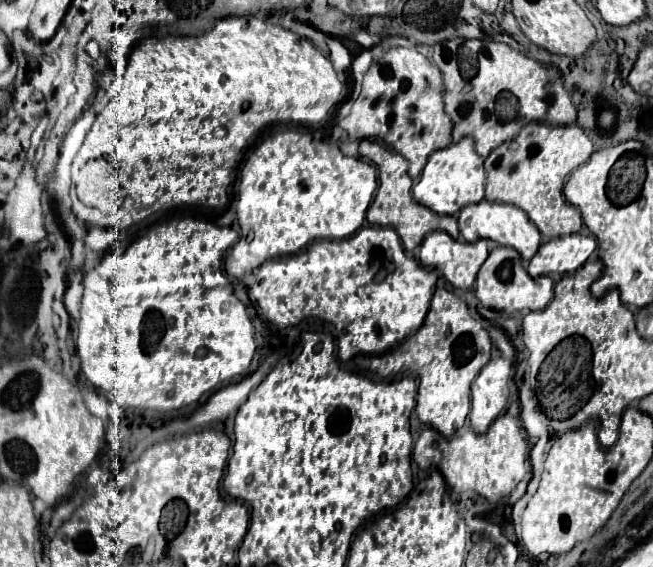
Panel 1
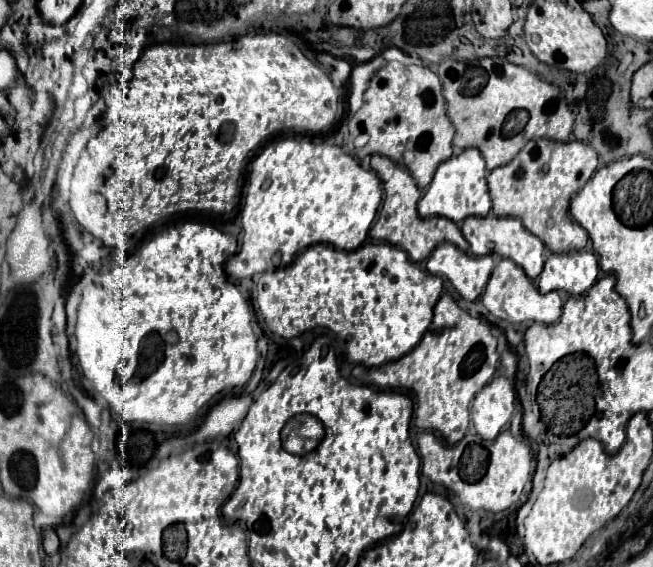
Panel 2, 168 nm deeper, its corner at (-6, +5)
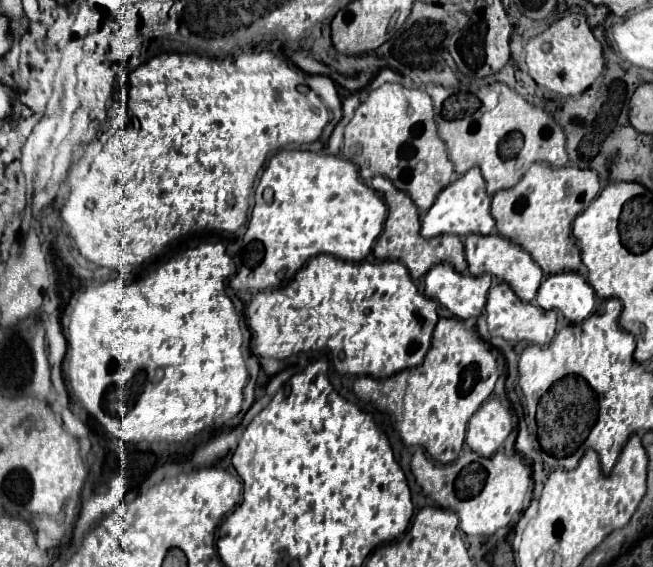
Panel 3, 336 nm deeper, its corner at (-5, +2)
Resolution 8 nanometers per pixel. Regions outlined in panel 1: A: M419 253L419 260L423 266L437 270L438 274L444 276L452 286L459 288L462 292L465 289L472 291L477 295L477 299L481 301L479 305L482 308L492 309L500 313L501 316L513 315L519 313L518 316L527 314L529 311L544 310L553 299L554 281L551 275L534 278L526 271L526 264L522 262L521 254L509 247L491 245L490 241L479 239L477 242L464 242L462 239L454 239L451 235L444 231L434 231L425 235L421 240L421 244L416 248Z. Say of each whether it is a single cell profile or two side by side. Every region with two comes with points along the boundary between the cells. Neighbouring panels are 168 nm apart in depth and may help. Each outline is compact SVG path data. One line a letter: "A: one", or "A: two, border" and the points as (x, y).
A: two, border (491, 246), (487, 257), (477, 271), (472, 291)

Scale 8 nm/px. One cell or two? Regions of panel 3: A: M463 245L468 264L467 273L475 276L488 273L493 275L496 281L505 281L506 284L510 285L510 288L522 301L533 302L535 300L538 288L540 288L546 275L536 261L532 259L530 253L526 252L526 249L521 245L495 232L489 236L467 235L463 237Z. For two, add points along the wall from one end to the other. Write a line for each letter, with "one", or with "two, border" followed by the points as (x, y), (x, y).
A: one

